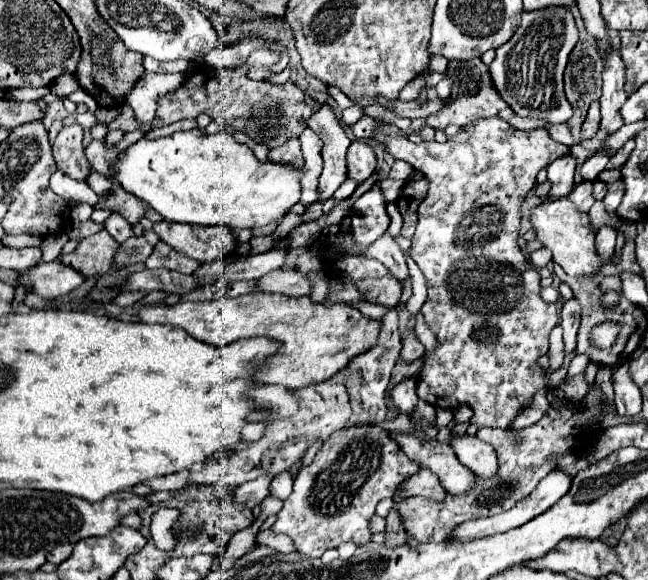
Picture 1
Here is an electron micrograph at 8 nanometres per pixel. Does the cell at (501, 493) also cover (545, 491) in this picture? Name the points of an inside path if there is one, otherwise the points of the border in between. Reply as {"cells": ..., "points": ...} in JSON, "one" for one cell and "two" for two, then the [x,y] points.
{"cells":"two","points":[[449,540],[452,532],[465,521],[495,516],[513,508],[522,498],[528,496],[536,488],[540,480],[547,476],[550,470],[558,466]]}

